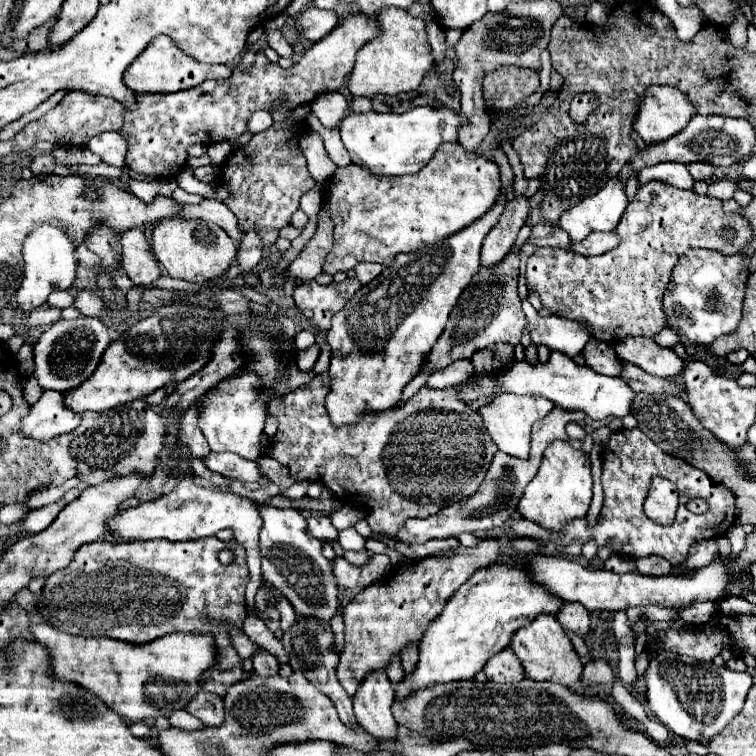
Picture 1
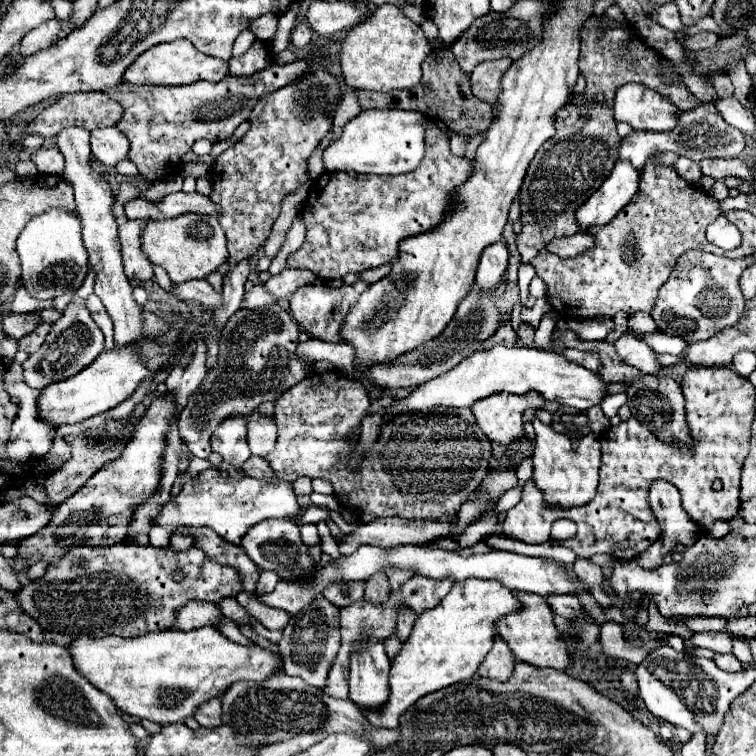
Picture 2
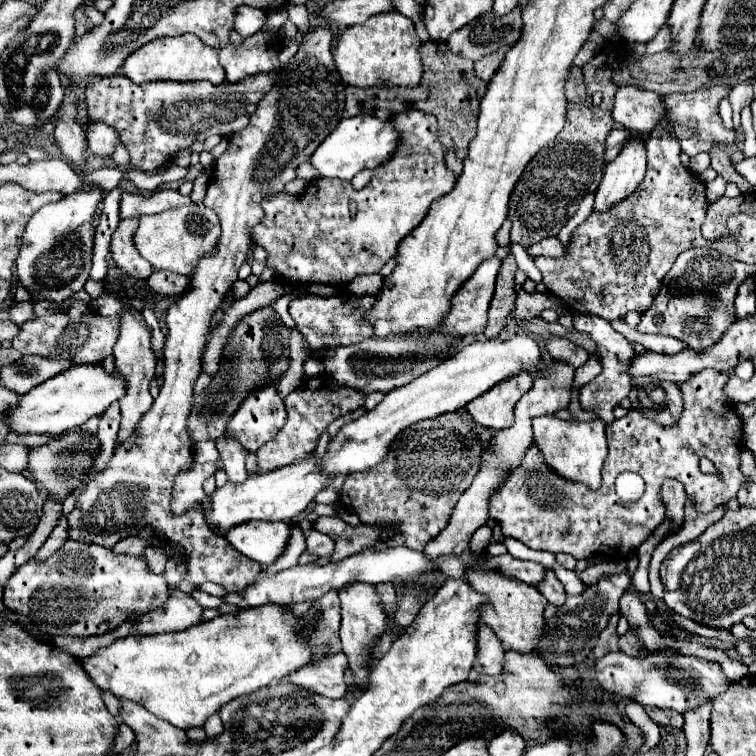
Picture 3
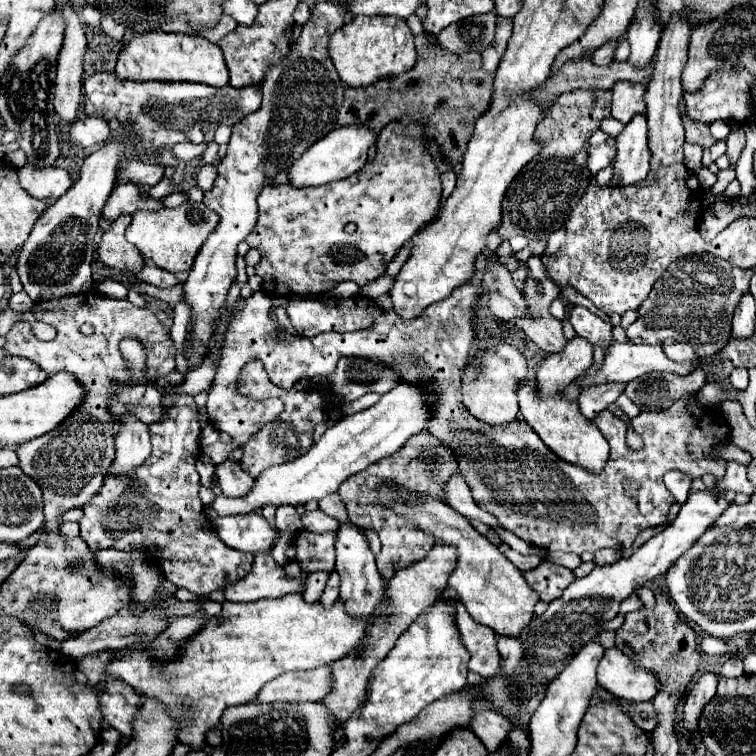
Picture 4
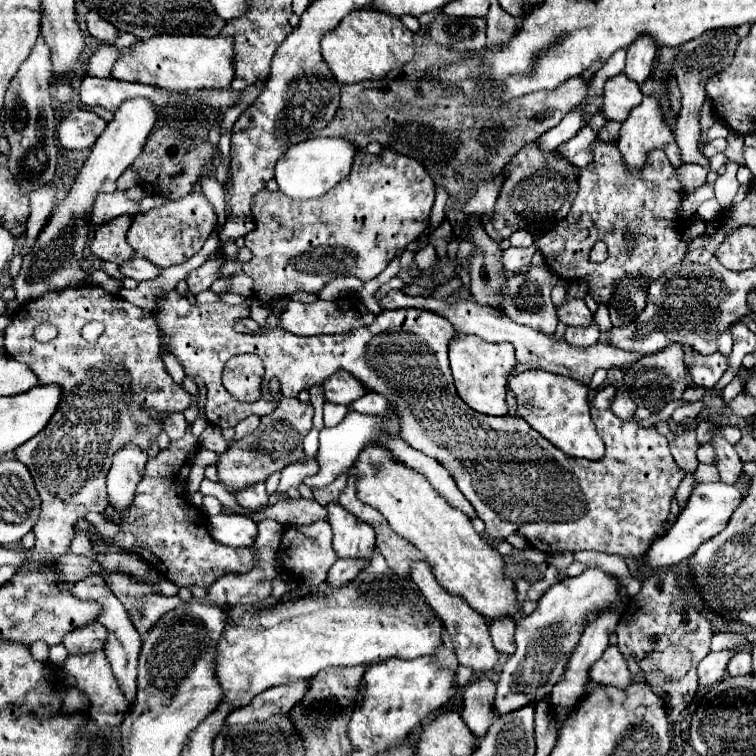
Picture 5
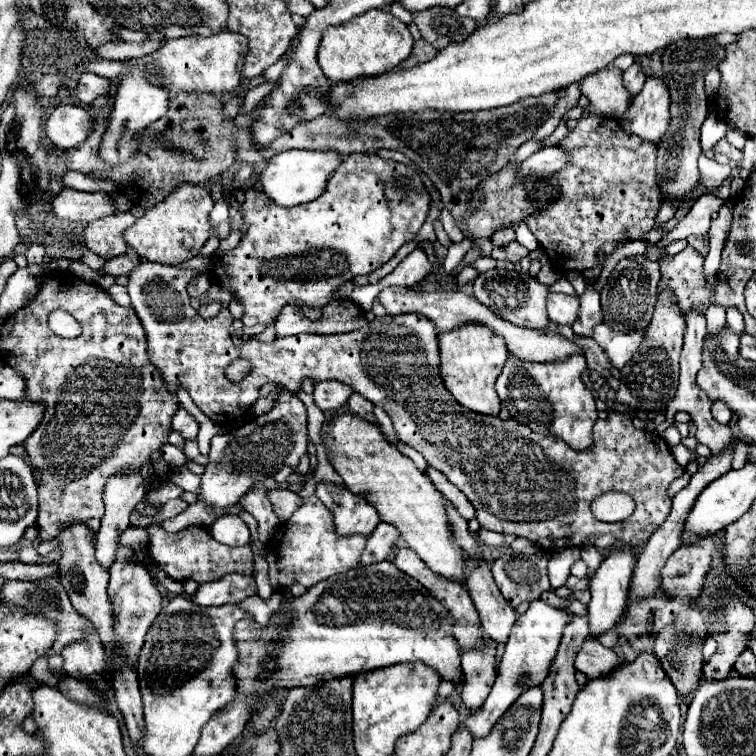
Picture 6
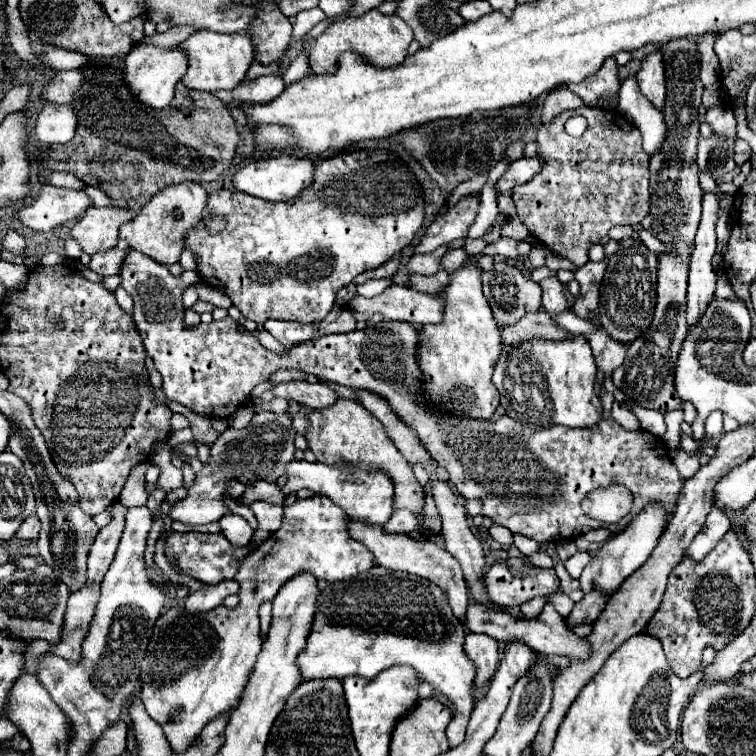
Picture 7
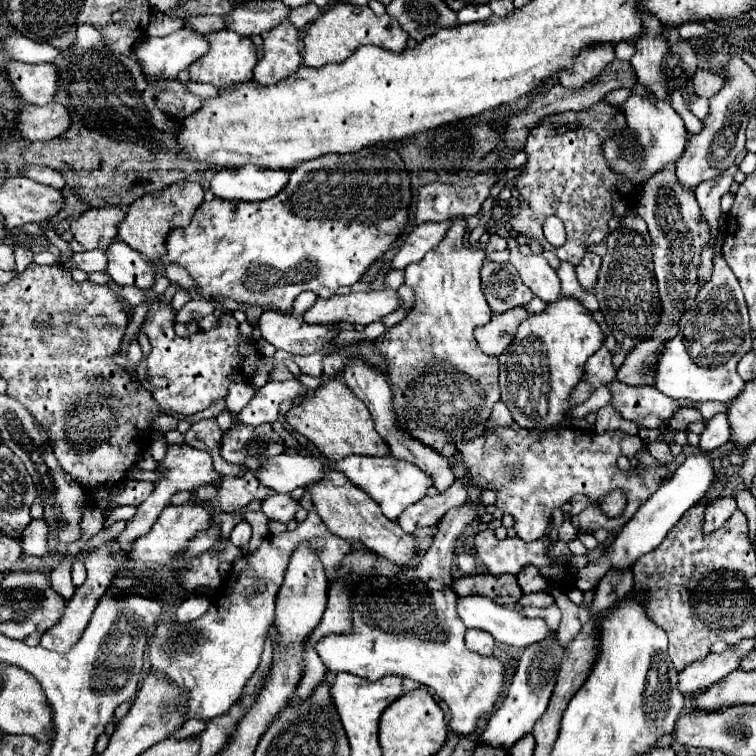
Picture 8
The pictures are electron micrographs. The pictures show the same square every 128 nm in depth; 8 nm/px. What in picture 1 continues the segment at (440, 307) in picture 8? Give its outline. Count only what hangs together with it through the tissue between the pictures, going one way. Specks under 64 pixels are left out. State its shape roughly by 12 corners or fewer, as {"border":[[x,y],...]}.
{"border":[[500,394],[480,408],[496,446],[530,456],[532,424],[554,404]]}

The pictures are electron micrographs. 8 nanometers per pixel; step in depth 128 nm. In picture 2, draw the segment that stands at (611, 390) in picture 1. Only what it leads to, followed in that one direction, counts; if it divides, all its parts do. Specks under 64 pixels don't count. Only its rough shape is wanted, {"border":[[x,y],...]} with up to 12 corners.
{"border":[[494,346],[418,386],[396,412],[538,392],[588,410],[598,372],[558,352]]}

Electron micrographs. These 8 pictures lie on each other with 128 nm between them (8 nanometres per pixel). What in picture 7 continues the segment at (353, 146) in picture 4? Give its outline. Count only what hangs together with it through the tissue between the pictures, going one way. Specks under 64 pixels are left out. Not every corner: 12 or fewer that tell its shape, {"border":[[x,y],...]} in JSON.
{"border":[[260,158],[234,174],[234,188],[288,202],[314,182],[314,160]]}

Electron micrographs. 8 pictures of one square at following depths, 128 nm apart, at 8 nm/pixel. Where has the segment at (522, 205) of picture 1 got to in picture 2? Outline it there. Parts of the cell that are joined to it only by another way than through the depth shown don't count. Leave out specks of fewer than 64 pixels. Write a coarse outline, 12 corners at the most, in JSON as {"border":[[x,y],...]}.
{"border":[[508,244],[482,252],[474,290],[494,290],[508,266]]}

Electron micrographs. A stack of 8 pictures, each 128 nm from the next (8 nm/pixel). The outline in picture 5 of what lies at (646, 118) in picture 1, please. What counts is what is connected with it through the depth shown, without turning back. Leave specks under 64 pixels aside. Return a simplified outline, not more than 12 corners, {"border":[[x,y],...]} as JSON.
{"border":[[618,74],[604,84],[608,120],[624,122],[642,100],[640,86]]}

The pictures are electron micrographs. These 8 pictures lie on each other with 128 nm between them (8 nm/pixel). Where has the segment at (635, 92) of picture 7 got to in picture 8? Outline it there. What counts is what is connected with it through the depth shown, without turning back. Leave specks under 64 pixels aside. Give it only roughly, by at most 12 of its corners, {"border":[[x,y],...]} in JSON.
{"border":[[638,94],[628,128],[604,142],[618,176],[644,186],[682,158],[688,132],[670,102]]}

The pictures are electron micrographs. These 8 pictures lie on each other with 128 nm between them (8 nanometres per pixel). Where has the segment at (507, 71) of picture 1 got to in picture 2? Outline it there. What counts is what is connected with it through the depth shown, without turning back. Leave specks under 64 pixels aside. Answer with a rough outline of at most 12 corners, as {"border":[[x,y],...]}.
{"border":[[508,58],[478,64],[470,76],[474,96],[498,106]]}

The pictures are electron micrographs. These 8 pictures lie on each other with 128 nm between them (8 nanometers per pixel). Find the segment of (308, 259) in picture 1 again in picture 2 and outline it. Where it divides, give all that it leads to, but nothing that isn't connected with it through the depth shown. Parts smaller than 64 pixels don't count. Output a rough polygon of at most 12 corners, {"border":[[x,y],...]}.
{"border":[[284,268],[266,282],[270,294],[290,298],[316,274],[306,268]]}

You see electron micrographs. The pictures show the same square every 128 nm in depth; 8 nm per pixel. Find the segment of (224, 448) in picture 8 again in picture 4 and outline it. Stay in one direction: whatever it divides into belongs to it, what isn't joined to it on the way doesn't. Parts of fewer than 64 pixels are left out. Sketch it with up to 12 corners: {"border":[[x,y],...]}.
{"border":[[318,390],[280,392],[284,412],[244,446],[254,478],[312,446],[336,400]]}

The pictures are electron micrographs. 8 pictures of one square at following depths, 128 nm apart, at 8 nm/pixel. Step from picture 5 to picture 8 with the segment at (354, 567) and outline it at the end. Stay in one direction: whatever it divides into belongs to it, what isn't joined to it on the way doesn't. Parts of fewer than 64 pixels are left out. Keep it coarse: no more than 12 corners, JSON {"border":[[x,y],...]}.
{"border":[[454,482],[448,492],[408,506],[398,524],[404,532],[434,526],[466,504],[472,490]]}

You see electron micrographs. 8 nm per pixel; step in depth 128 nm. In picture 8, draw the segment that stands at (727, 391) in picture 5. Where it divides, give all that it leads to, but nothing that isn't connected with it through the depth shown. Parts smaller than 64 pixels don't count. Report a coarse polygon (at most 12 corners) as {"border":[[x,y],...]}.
{"border":[[716,414],[688,456],[576,576],[594,590],[610,568],[626,570],[658,548],[714,480],[710,452],[730,440]]}

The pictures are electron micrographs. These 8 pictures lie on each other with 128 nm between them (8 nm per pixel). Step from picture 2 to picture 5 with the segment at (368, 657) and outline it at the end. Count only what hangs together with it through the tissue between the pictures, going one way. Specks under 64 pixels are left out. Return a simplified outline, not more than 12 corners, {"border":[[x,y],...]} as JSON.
{"border":[[328,506],[338,558],[370,560],[374,530]]}

